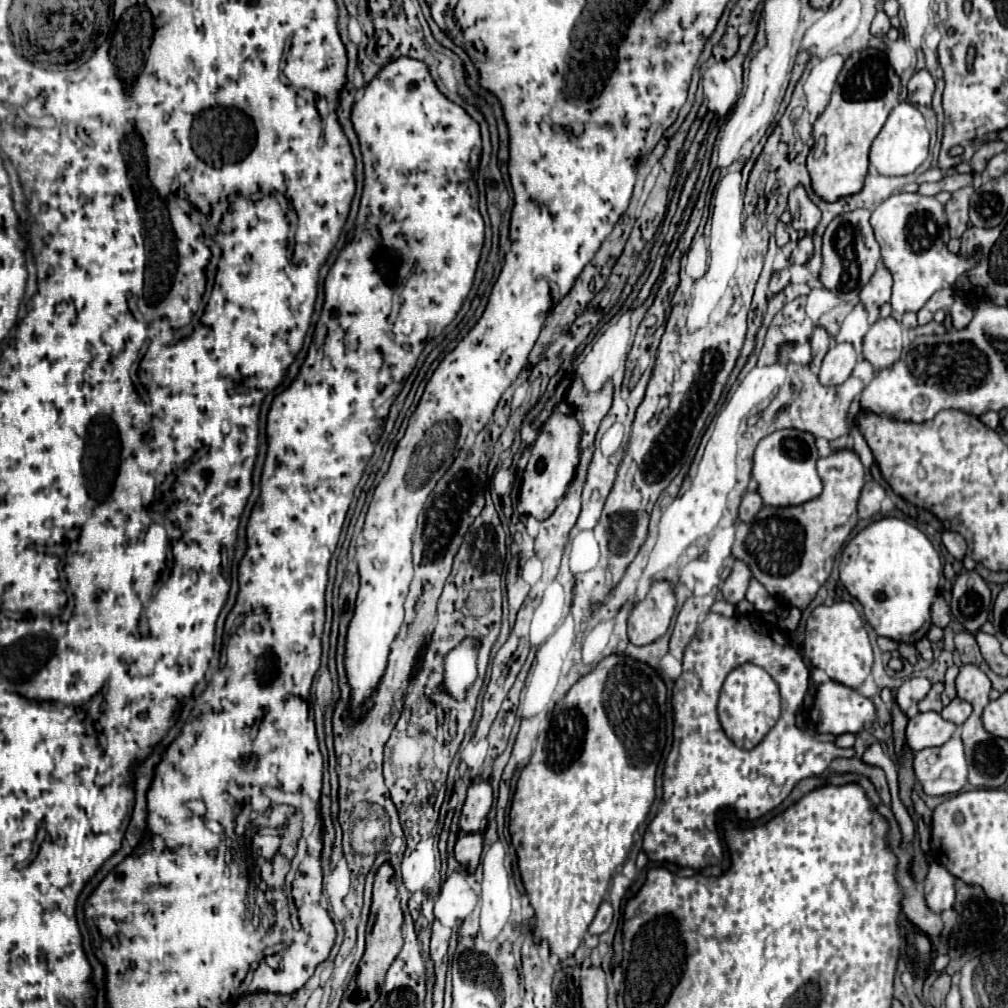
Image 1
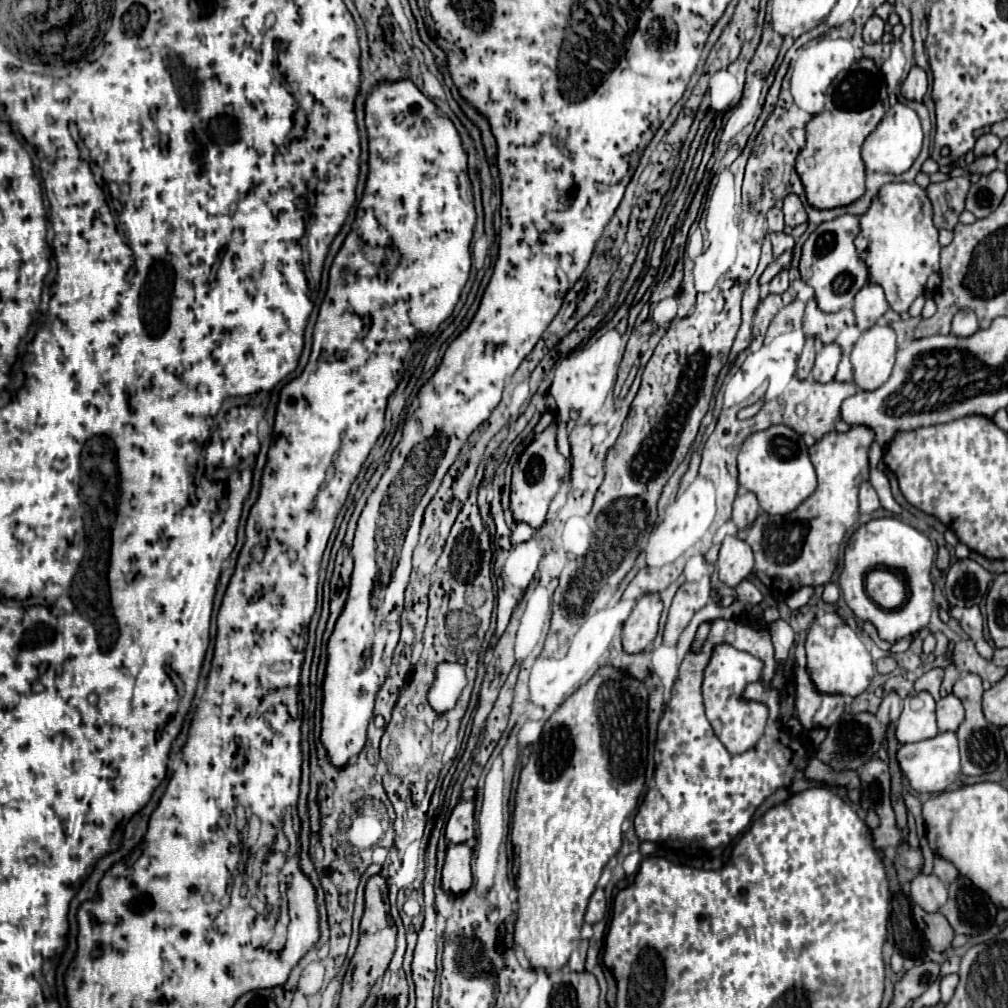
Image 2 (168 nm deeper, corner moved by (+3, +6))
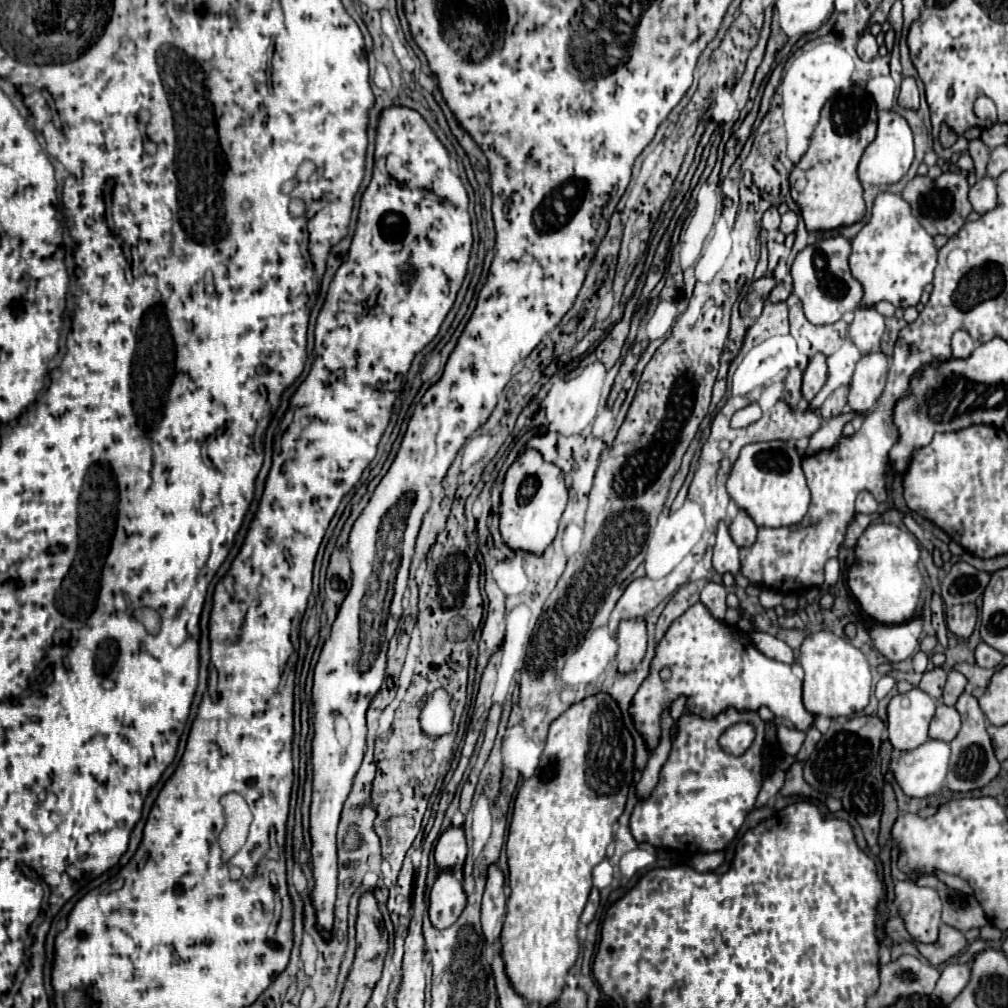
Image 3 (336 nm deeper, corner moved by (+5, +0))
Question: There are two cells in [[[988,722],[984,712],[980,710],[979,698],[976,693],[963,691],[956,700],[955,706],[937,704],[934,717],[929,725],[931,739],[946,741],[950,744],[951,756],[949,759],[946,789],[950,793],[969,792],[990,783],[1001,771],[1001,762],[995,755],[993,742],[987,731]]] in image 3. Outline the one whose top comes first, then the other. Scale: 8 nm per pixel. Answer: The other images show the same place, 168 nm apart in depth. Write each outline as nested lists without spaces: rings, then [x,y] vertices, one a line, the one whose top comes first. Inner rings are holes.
[[[965,690],[958,696],[955,706],[961,716],[961,729],[950,741],[951,756],[946,776],[946,789],[949,790],[950,787],[952,794],[984,787],[1001,771],[1001,762],[996,758],[993,742],[987,731],[988,722],[979,707],[978,695]]]
[[[939,702],[929,725],[930,738],[950,744],[950,741],[958,735],[959,729],[961,729],[961,716],[956,710],[956,706]]]

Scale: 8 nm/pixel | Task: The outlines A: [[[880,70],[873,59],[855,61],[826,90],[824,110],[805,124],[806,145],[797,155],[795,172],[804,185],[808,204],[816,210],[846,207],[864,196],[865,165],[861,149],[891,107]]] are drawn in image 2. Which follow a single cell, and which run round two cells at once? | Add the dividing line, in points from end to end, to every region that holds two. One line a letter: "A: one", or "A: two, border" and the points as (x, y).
A: one

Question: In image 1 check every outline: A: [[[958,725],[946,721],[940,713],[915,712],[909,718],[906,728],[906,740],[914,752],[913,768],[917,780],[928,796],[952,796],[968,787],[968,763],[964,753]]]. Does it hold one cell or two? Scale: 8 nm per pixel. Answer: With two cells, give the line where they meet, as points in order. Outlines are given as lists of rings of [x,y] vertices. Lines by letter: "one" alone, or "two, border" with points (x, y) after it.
A: two, border (957, 734), (951, 736), (939, 746), (925, 747), (914, 752)

